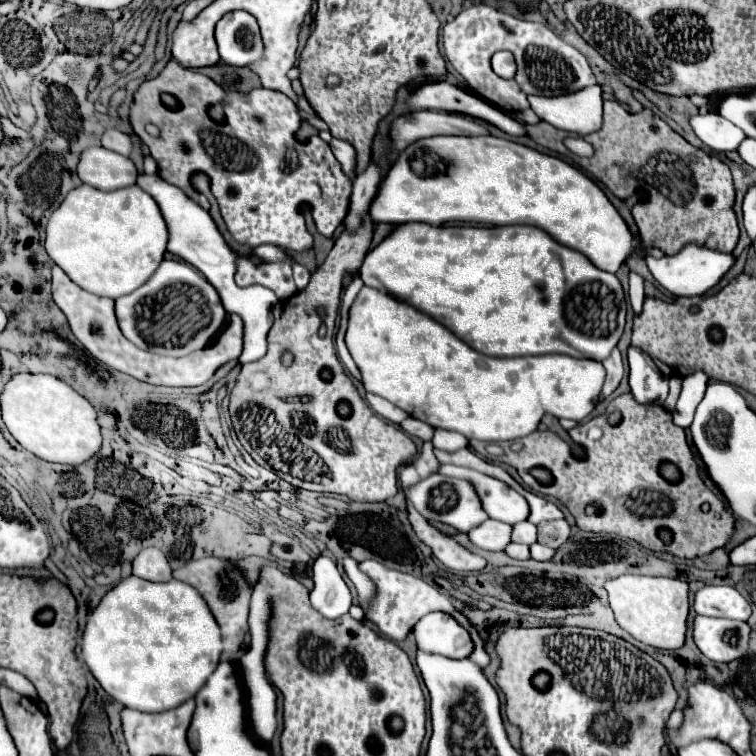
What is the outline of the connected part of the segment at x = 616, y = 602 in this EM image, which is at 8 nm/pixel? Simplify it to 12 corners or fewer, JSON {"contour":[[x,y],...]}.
{"contour":[[621,575],[615,621],[657,649],[685,643],[689,585]]}

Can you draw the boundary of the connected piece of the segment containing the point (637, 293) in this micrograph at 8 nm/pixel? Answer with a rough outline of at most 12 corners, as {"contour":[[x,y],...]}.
{"contour":[[629,273],[629,301],[639,313],[643,305],[643,279]]}

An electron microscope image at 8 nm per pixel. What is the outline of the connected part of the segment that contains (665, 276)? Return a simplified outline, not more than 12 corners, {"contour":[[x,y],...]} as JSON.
{"contour":[[689,243],[645,255],[651,275],[677,297],[703,295],[733,267],[733,253]]}

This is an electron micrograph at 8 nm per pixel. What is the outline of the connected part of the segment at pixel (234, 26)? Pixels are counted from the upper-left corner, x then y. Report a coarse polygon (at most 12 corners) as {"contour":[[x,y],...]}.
{"contour":[[247,11],[215,27],[227,65],[247,67],[263,53],[257,21]]}

